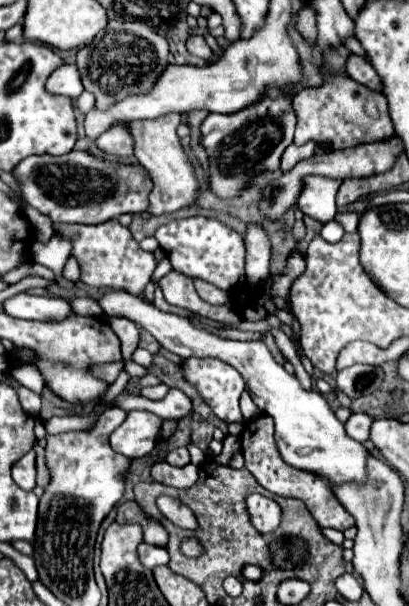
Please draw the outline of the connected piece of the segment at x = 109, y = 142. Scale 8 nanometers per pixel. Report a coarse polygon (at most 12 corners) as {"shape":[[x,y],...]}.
{"shape":[[111,127],[95,139],[109,155],[133,155],[133,139],[125,127]]}

